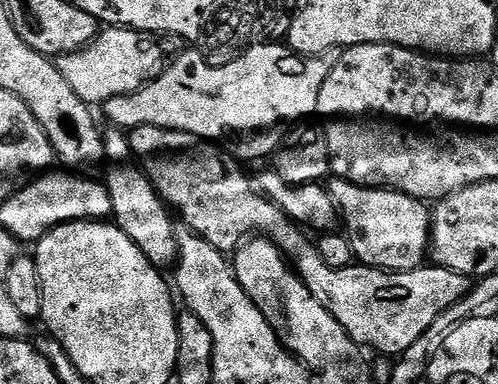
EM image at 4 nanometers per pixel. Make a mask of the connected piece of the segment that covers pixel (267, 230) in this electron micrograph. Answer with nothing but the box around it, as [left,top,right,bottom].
[129,125,468,357]

